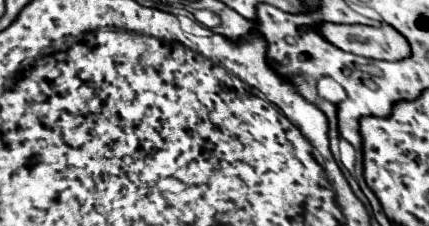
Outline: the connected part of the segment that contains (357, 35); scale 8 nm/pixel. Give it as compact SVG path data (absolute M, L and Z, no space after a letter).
M323 24L327 40L337 48L373 58L373 60L405 60L411 56L407 38L389 24L381 26L347 26L347 24Z

